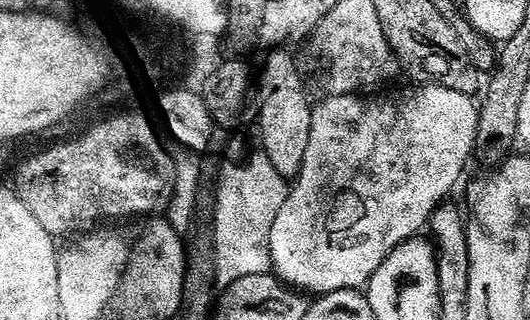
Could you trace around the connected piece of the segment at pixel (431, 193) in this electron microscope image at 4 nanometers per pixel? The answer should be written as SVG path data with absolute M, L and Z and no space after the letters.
M421 81L418 87L409 87L406 91L395 92L394 95L373 94L377 93L326 94L325 100L314 106L311 134L307 137L307 149L303 152L303 165L295 176L295 182L290 186L283 205L279 205L279 213L275 213L275 221L271 221L268 244L272 274L288 287L295 287L302 293L324 293L348 287L364 288L371 273L375 273L375 269L383 265L383 257L387 257L387 253L391 253L395 245L416 236L420 232L417 230L428 224L430 213L448 196L445 194L456 185L457 178L460 177L461 170L469 159L469 154L475 151L478 104L462 91L444 87L441 83Z

